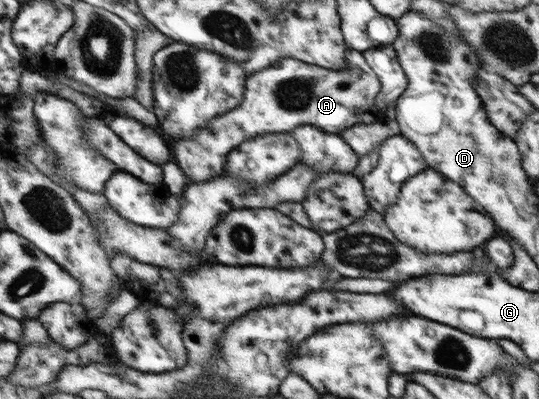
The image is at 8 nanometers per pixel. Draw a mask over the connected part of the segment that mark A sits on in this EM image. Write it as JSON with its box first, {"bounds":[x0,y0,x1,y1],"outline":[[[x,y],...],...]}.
{"bounds":[172,49,381,184],"outline":[[[348,49],[346,58],[348,67],[340,71],[286,57],[273,67],[250,73],[238,107],[214,118],[190,137],[172,140],[174,161],[184,170],[190,183],[197,184],[221,177],[228,155],[242,142],[258,135],[285,134],[298,126],[310,125],[340,134],[358,123],[374,123],[377,96],[381,94],[380,77],[363,52]]]}

